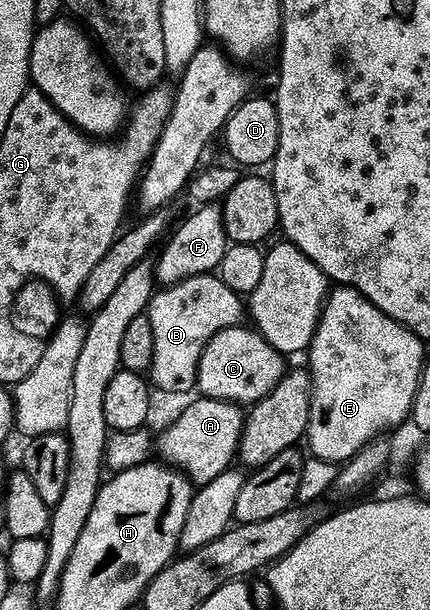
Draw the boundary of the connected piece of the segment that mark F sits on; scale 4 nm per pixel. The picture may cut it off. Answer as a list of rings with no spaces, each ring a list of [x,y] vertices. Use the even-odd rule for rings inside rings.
[[[219,203],[204,204],[189,213],[189,216],[180,225],[178,225],[179,223],[175,225],[176,233],[174,233],[174,228],[171,235],[163,241],[165,244],[164,249],[160,252],[160,257],[155,257],[154,276],[161,285],[167,286],[191,276],[215,273],[219,269],[224,252],[230,246],[224,229],[224,209]]]

